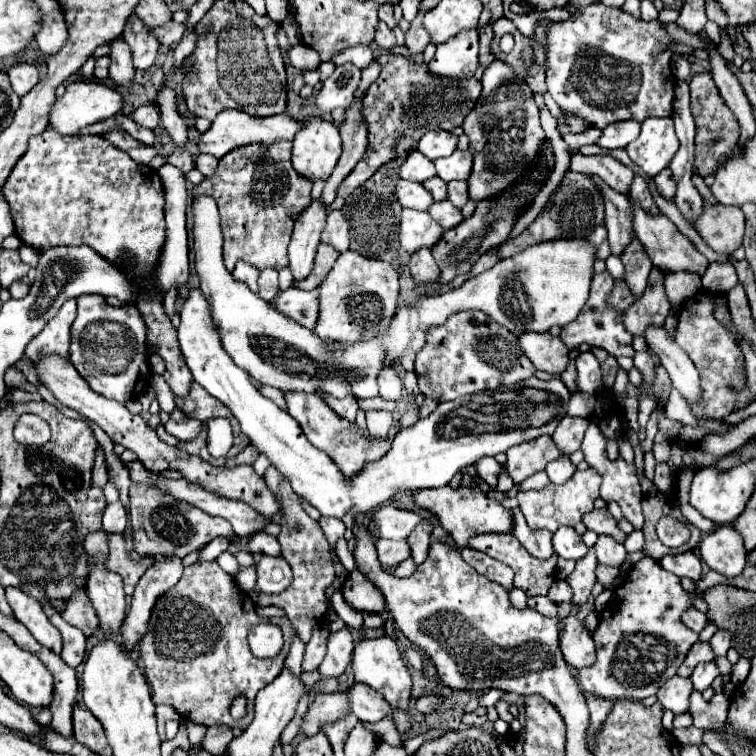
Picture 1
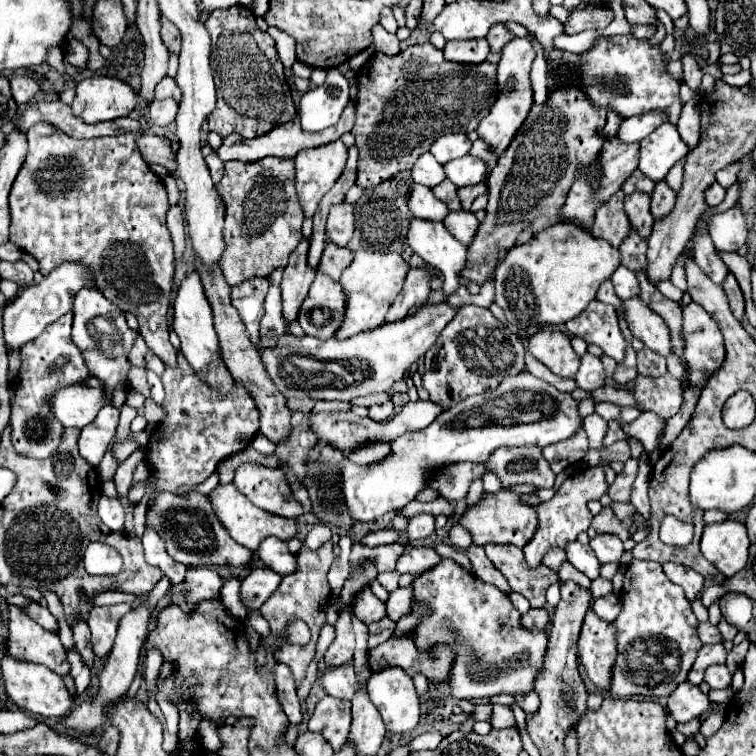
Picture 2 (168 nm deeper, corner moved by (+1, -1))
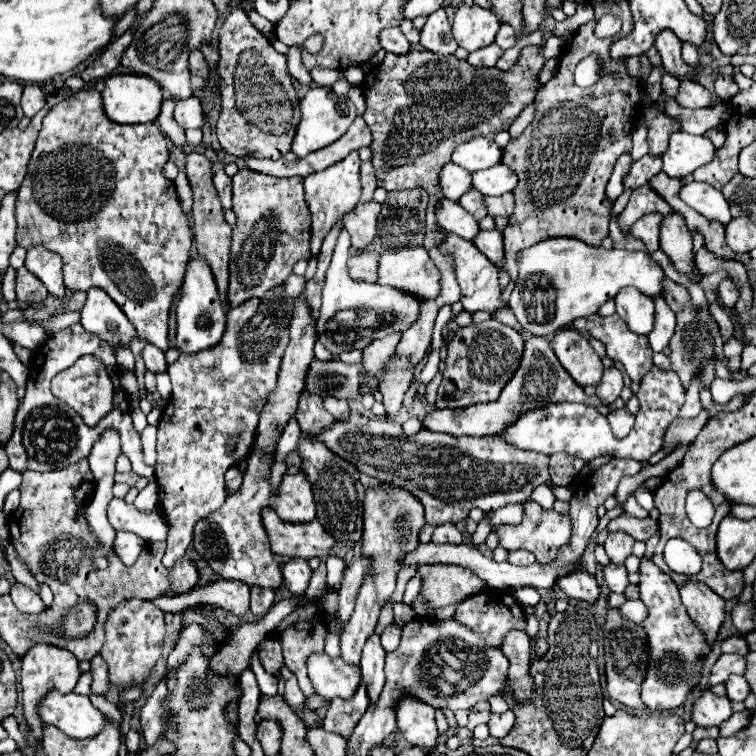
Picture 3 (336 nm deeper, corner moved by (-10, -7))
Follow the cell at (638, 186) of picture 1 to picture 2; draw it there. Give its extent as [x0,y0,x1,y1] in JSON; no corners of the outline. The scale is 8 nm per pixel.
[625,192,655,238]

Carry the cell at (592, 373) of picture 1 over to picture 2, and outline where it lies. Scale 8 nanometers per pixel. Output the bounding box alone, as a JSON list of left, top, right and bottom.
[575,352,605,392]

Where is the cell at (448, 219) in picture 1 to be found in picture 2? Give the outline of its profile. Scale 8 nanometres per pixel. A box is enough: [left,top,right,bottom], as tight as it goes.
[443,212,479,246]

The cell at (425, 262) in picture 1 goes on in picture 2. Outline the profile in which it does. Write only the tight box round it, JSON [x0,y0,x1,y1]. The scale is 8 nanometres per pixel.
[383,268,433,324]

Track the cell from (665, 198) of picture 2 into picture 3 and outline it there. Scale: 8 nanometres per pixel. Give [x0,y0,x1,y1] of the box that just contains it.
[660,212,694,274]

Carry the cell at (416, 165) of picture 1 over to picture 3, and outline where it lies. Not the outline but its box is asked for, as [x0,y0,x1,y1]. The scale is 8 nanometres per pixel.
[440,162,472,200]

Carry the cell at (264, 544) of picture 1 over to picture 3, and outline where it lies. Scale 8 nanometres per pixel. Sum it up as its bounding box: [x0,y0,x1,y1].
[282,558,312,596]

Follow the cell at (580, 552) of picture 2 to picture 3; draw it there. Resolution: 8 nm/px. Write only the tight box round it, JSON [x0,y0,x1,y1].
[604,562,628,592]

